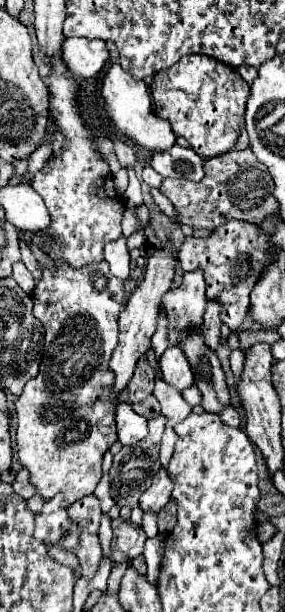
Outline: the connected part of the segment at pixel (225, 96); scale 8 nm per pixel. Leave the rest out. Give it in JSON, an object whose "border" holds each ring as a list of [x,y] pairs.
{"border":[[[184,56],[172,68],[154,74],[150,86],[152,110],[170,122],[176,136],[188,140],[196,154],[214,158],[234,148],[240,138],[246,114],[246,100],[250,98],[250,84],[236,68],[222,64],[210,56]]]}

